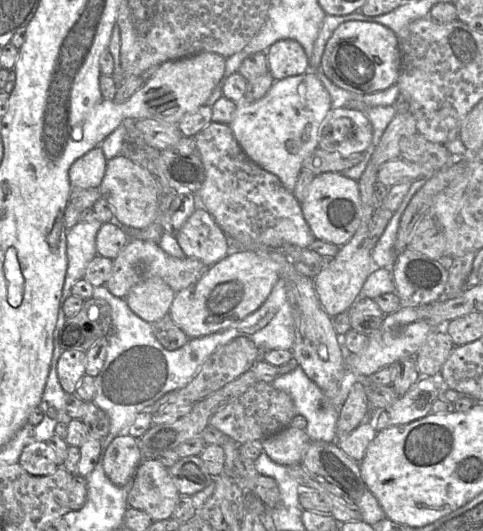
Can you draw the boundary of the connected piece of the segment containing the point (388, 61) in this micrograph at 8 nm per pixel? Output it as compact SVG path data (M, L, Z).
M344 22L325 46L320 71L336 86L353 94L366 95L386 90L396 84L400 72L397 34L378 23Z

